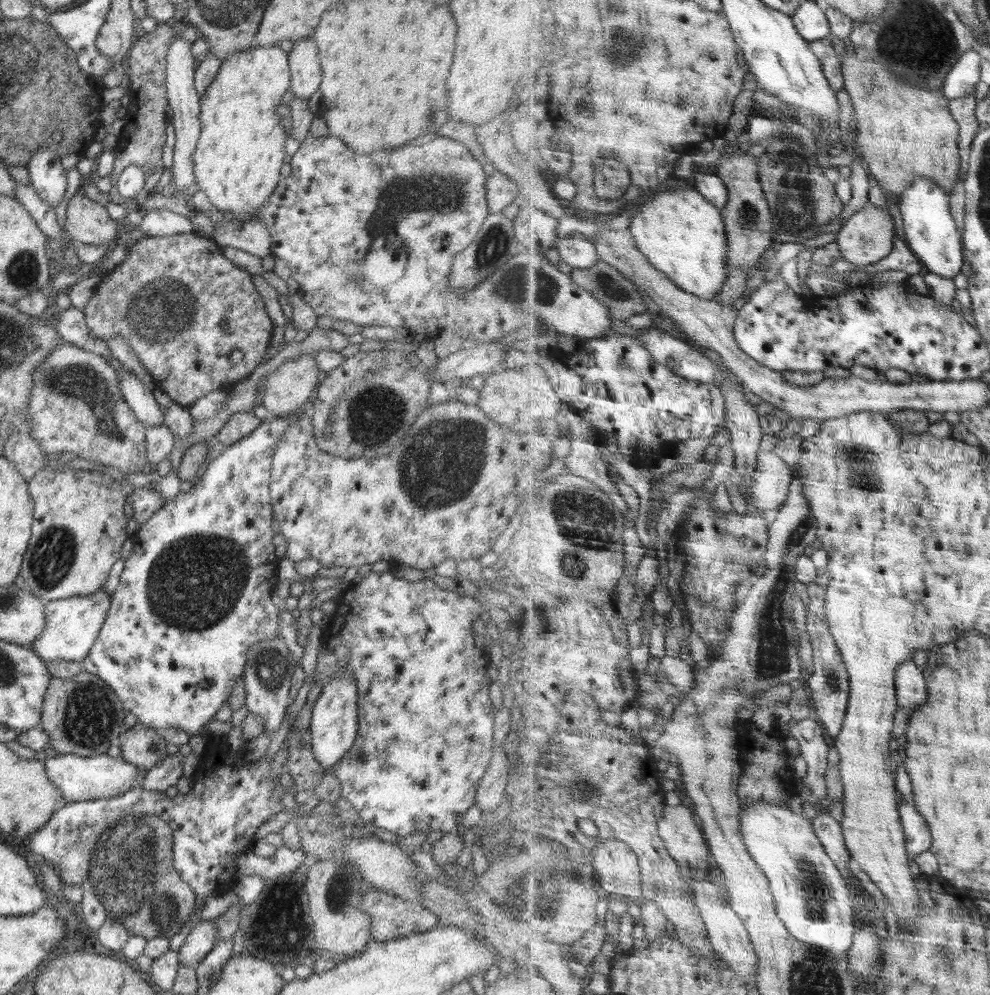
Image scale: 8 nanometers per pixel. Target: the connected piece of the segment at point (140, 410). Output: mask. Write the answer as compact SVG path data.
M130 369L120 371L117 376L122 396L136 418L146 427L165 426L163 412L152 391Z

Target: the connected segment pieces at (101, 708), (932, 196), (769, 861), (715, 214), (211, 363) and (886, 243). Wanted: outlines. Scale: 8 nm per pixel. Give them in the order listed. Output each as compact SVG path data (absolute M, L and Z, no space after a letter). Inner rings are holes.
M81 670L71 678L51 677L46 689L41 714L42 730L49 736L49 747L62 754L94 756L107 752L108 748L118 743L118 738L127 730L124 725L126 712L113 690L98 676Z
M920 179L902 198L898 198L905 222L905 232L912 250L921 258L926 272L936 273L954 280L963 272L966 244L952 212L951 196L942 185L932 179Z
M764 801L755 802L753 805L743 806L743 836L752 857L756 858L760 866L771 880L777 910L783 917L790 932L802 942L820 947L846 959L855 944L858 926L856 919L856 900L849 882L844 878L843 872L836 862L829 856L827 848L816 832L813 821L794 810Z
M696 188L666 190L640 207L628 228L640 250L684 290L717 300L729 279L730 248L723 209Z
M181 232L172 236L148 236L144 234L138 239L131 240L124 238L122 241L125 240L127 244L126 257L120 264L113 266L113 269L100 281L84 310L85 321L93 341L98 336L100 340L107 343L107 340L111 339L114 335L122 335L134 349L140 365L151 374L156 386L160 387L176 404L185 408L191 407L195 403L195 400L213 390L227 392L234 388L239 381L246 378L260 365L262 358L266 356L266 348L271 344L273 330L276 326L266 312L265 302L256 290L251 274L246 269L238 267L228 258L224 257L224 247L218 246L210 237L204 234L196 235L195 232ZM236 348L244 356L241 362L232 364L229 360L229 355Z
M868 202L865 207L851 216L839 232L837 243L841 246L844 259L858 267L868 266L884 260L894 252L896 242L896 224L890 211Z

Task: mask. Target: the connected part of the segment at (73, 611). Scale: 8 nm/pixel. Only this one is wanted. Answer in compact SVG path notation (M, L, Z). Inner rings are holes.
M102 587L96 594L90 596L74 596L61 600L52 600L44 603L44 633L36 639L32 650L45 663L53 660L66 660L66 662L80 662L88 656L88 652L96 642L102 629L110 607L111 598Z

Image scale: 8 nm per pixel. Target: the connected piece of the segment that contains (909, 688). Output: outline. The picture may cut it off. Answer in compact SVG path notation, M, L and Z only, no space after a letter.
M913 660L904 662L897 670L897 695L899 708L910 709L910 716L930 702L925 671Z

